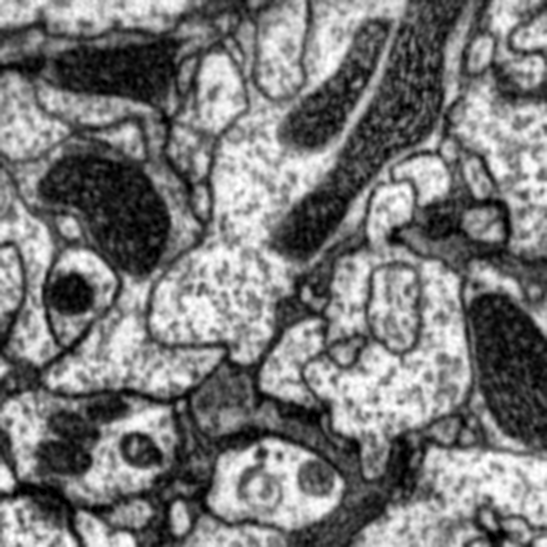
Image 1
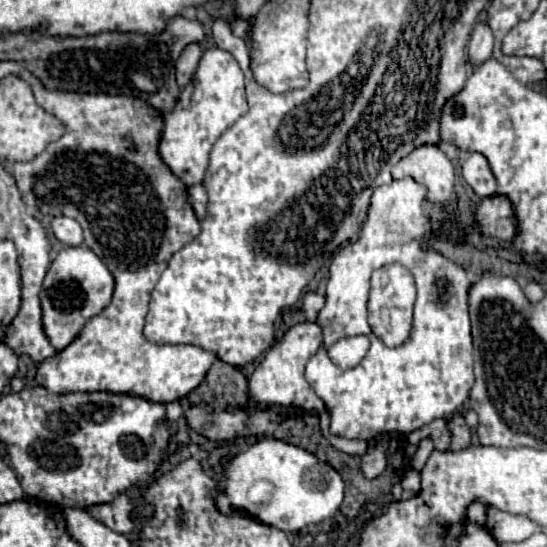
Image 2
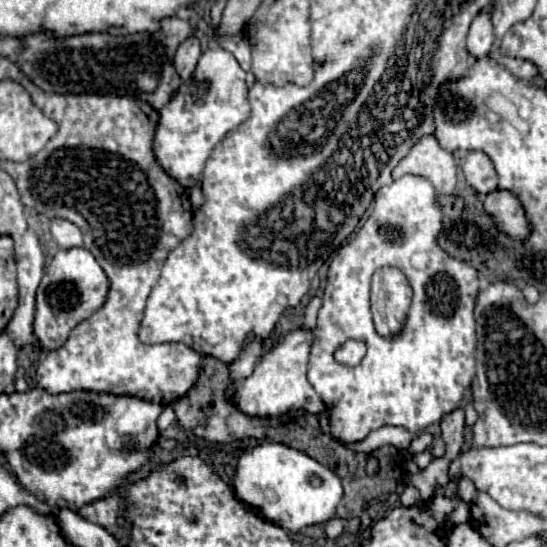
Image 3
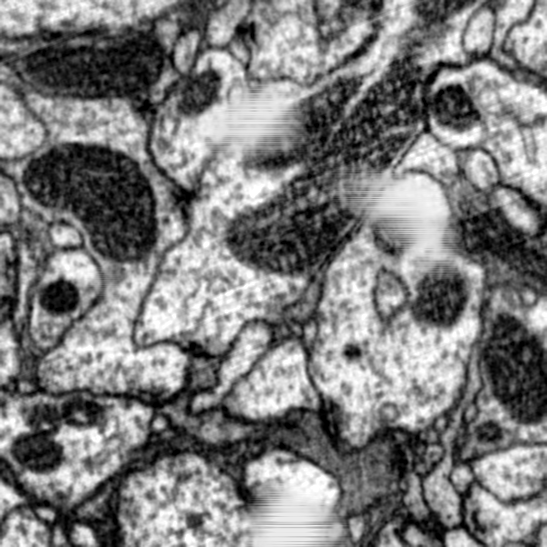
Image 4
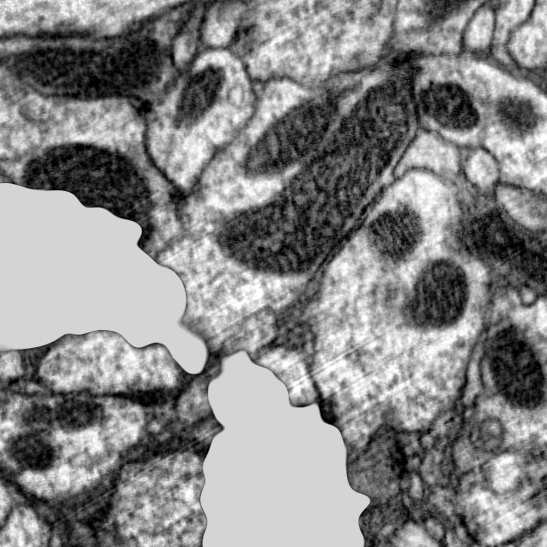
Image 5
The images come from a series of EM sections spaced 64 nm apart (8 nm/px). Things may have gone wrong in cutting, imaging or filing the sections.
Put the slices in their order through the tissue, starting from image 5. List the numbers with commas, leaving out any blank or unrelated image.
5, 4, 3, 2, 1

